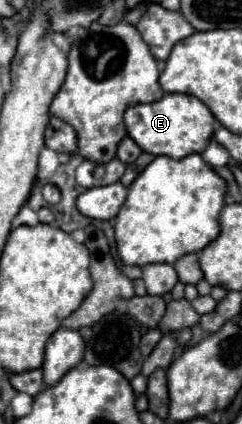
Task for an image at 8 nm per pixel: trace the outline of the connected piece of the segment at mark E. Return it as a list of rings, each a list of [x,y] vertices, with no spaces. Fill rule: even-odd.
[[[166,93],[160,101],[128,107],[124,113],[124,123],[128,135],[142,151],[152,155],[168,155],[172,159],[182,159],[190,153],[202,153],[216,127],[216,119],[210,109],[198,97],[182,93]]]

